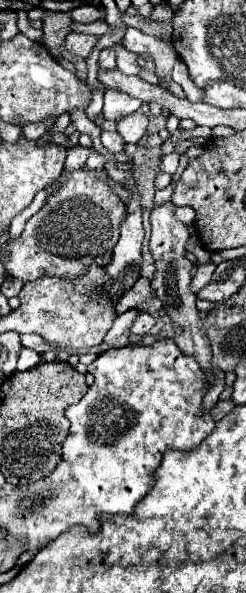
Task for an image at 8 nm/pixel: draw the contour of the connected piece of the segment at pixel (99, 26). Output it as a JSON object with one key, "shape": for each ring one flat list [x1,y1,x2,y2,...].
{"shape":[[98,20,90,24,72,23,70,25,70,31,101,37,103,35,110,34,111,28,105,21]]}

